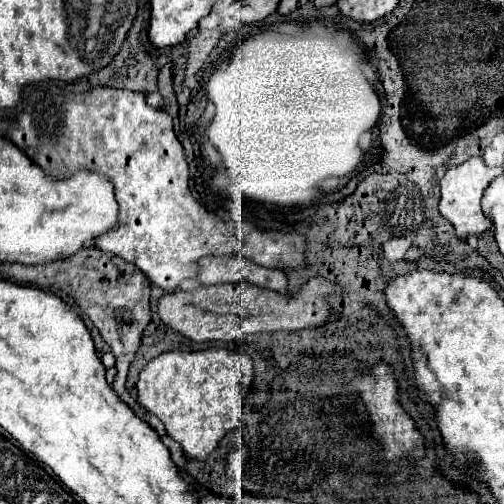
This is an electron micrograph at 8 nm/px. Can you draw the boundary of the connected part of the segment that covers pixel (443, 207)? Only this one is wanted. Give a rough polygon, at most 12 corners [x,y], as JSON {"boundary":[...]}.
{"boundary":[[481,156],[441,178],[439,212],[459,238],[483,234],[481,198],[501,168]]}

